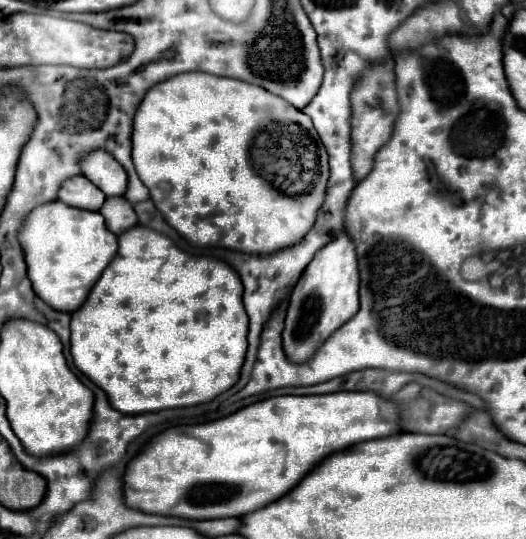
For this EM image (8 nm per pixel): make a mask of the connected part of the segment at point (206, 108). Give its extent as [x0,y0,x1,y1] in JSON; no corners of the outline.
[133,72,329,256]

